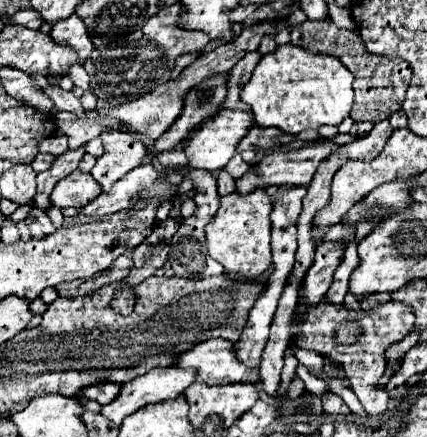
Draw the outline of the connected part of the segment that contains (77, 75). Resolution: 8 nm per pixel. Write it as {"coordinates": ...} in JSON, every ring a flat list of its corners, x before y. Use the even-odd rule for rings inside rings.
{"coordinates":[[73,66,71,70,69,70,69,76,71,76,71,80,75,82,75,86,77,88,81,88,81,90,85,90,85,92,91,92,91,84,89,84,89,74,85,72,85,68,83,66]]}

